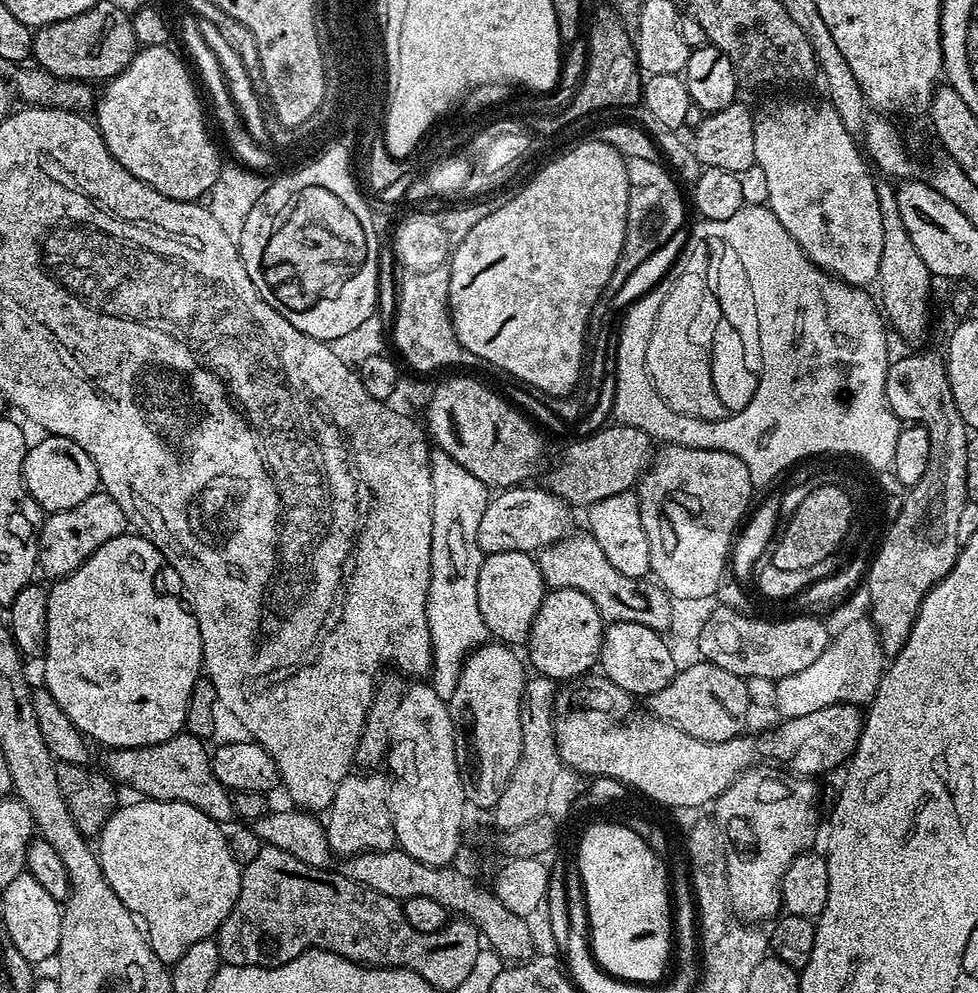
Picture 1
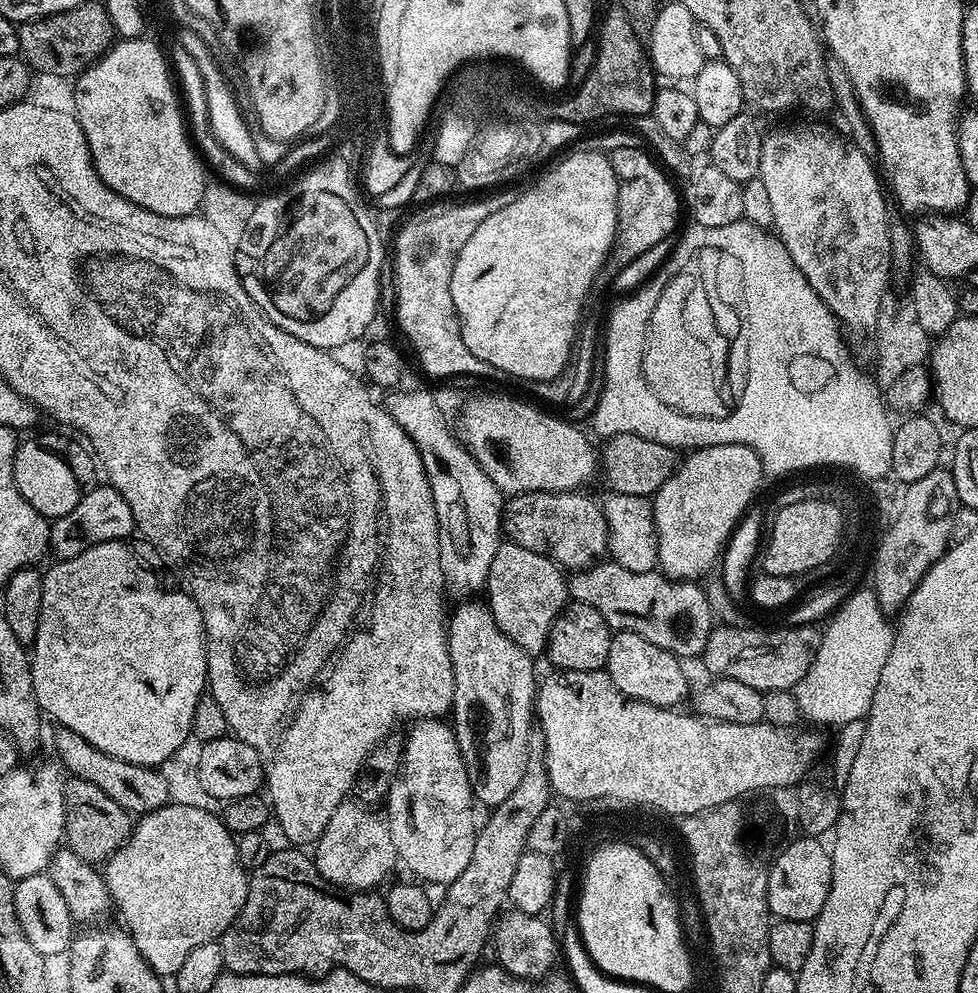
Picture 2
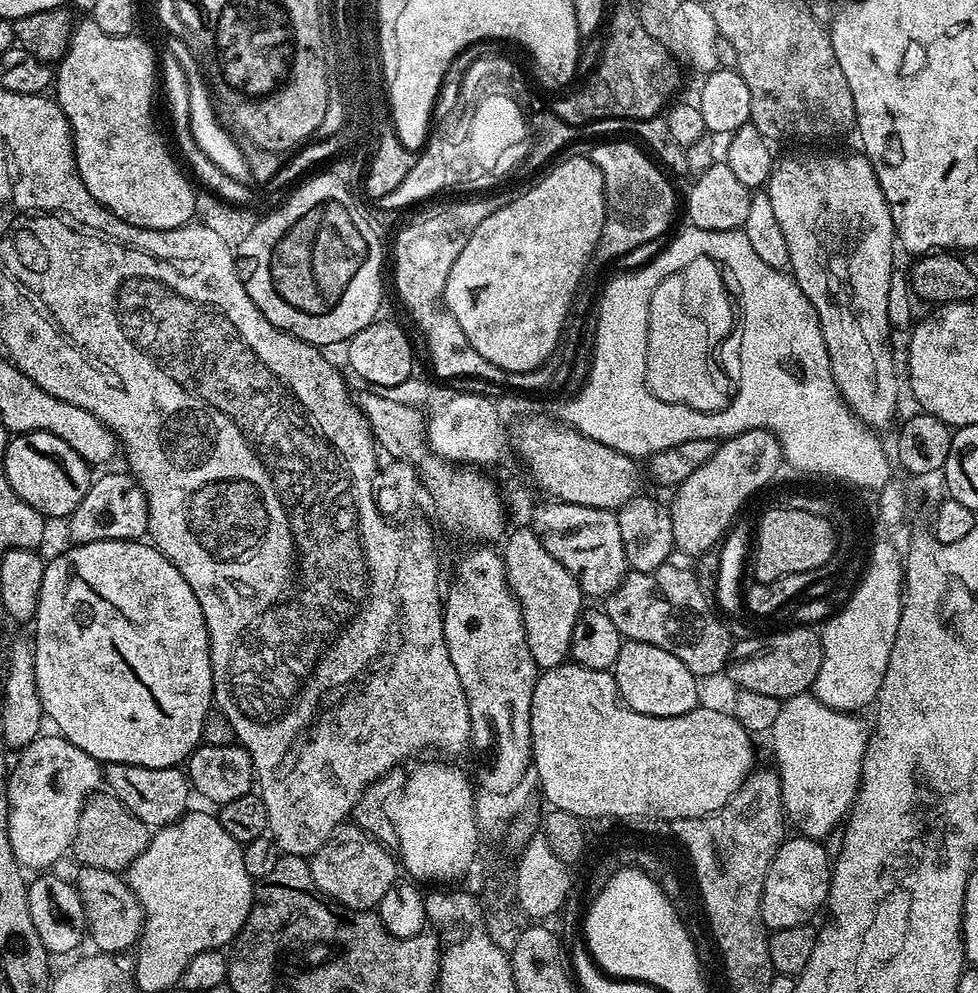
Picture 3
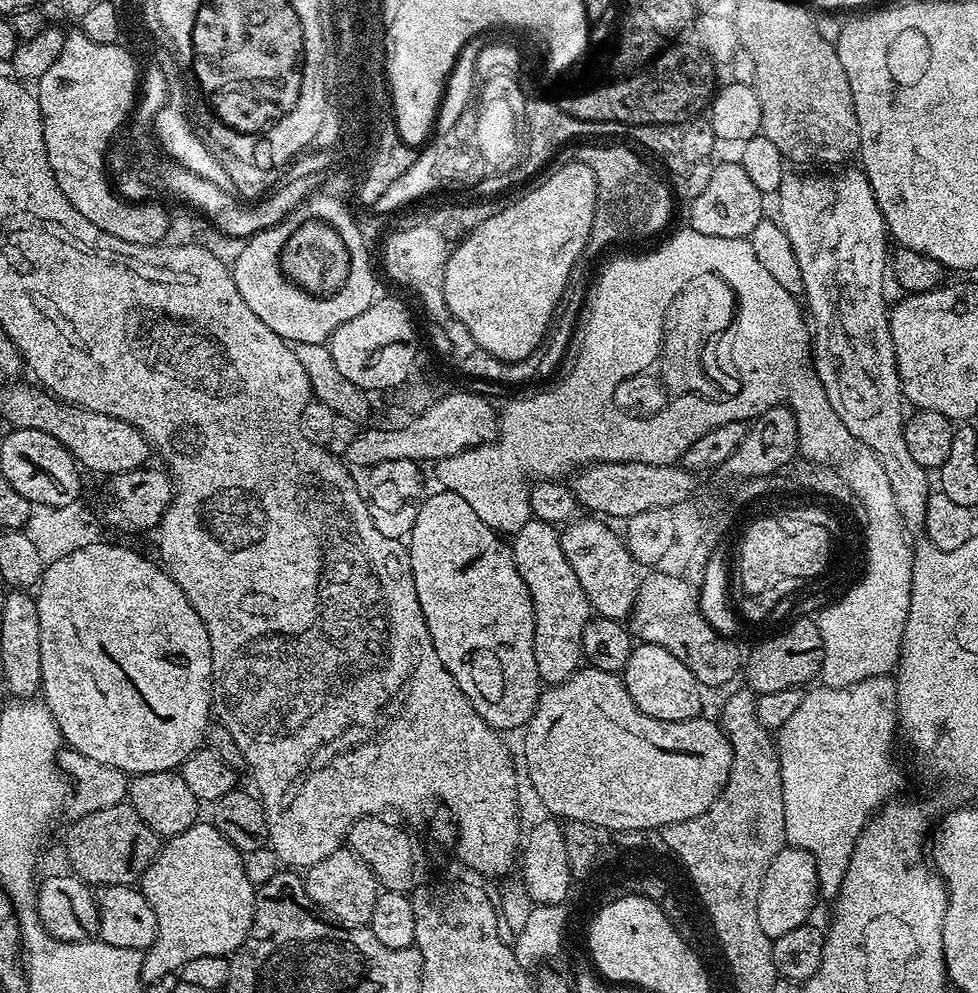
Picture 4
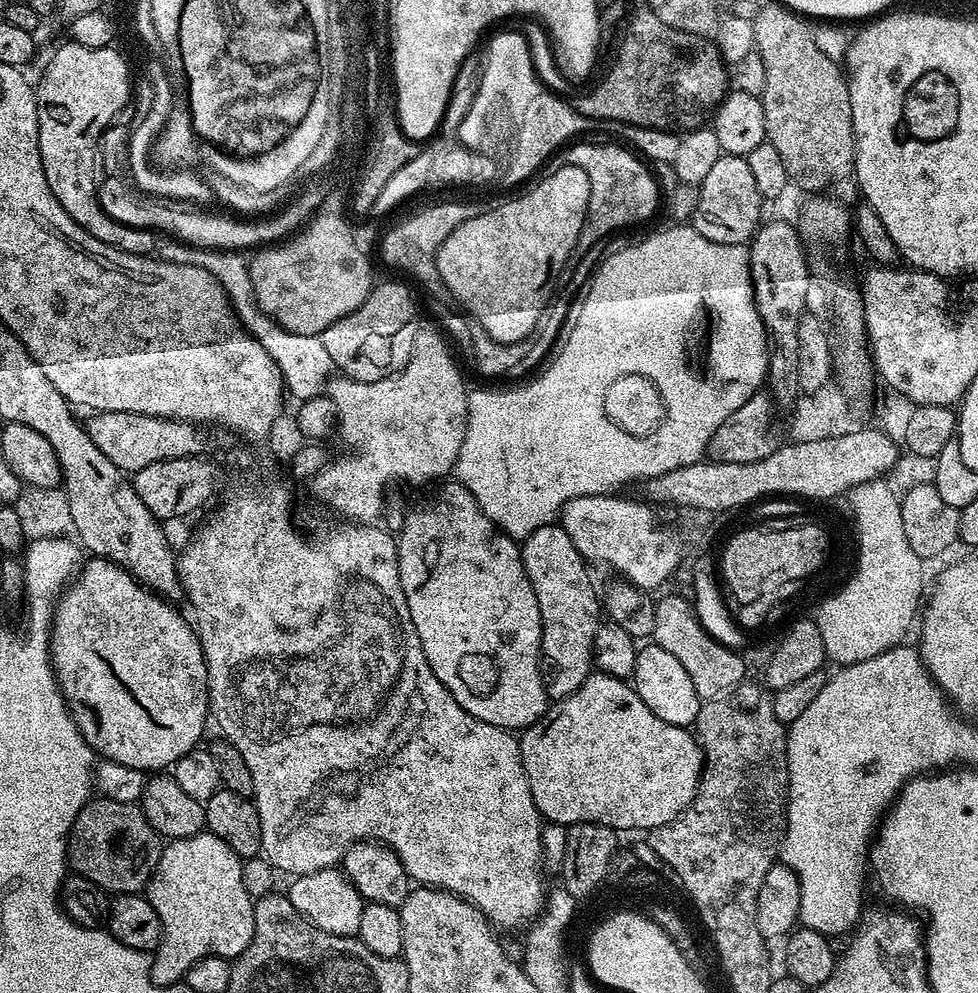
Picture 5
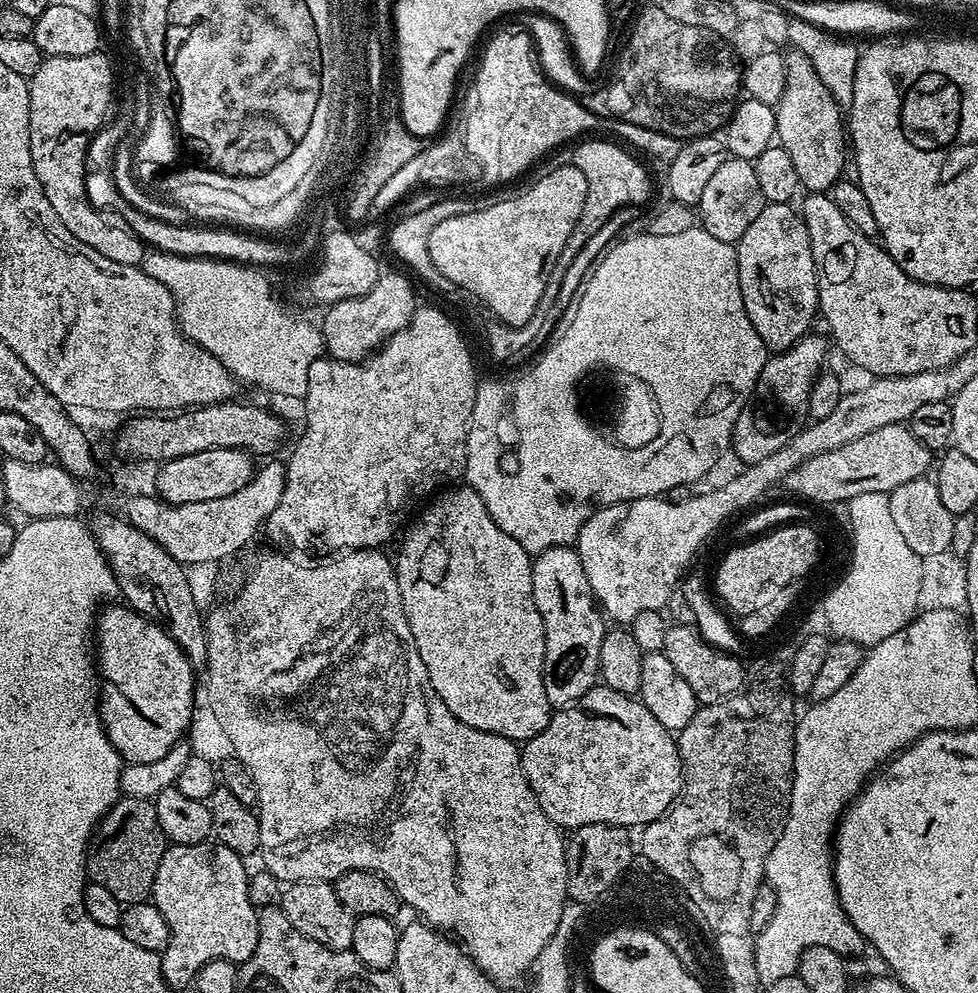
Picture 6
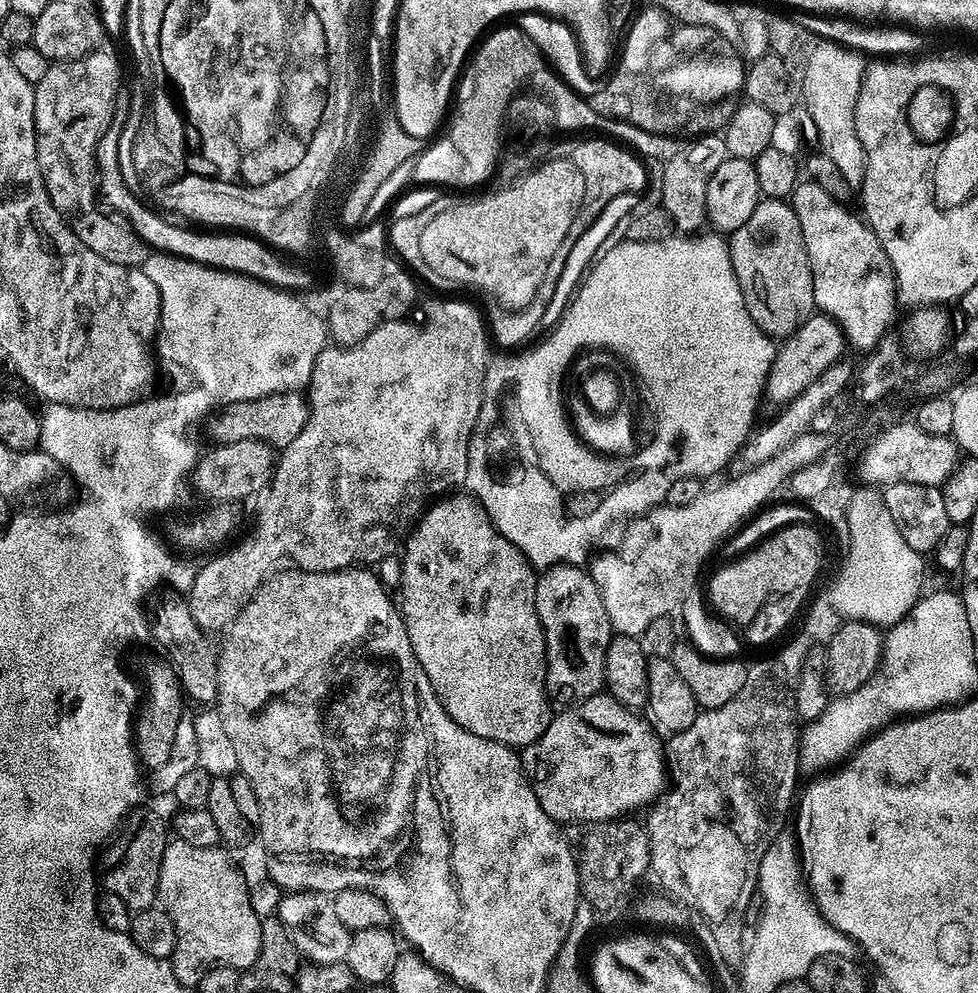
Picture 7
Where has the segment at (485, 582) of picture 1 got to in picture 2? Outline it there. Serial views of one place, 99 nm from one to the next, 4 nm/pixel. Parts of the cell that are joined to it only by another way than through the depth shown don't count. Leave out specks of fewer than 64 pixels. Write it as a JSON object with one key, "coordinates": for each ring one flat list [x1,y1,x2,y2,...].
{"coordinates":[[501,542,494,554,494,562,490,562,490,574,486,585,486,603,492,611,497,626,526,654,533,658,543,657,548,647,548,635,554,626,554,622,562,615,566,605,569,603,568,580,562,571,560,564,550,557,533,552,513,542]]}

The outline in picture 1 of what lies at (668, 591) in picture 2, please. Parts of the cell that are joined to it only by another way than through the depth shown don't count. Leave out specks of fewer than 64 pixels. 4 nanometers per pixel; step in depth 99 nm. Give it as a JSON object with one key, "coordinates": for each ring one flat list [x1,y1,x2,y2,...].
{"coordinates":[[587,530,573,531,548,544,538,552,538,559,544,583,549,589,582,590,582,594,586,594,586,598,598,606,598,614,606,622,638,622,657,630,667,629,672,623,672,600,659,583,647,584,647,579,635,580,621,574,607,560,606,554,602,554,598,542,594,542,592,533]]}

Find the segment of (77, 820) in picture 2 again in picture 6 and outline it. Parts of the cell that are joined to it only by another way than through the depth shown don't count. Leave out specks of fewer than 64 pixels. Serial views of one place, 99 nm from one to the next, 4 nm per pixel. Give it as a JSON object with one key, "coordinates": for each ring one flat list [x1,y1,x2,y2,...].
{"coordinates":[[124,796,96,825,86,853,87,879,106,886,122,906,143,904,151,897,154,874,158,874,158,862,162,862,165,847,155,803]]}

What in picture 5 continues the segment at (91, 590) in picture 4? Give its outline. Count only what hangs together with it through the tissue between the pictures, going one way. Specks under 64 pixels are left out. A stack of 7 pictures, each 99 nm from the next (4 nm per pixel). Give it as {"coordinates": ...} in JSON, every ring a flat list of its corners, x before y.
{"coordinates":[[92,558,77,571,66,591,56,602,56,610,52,614,50,629,50,651,52,668,56,671,56,680,60,684,60,693,72,709,72,717,82,734,84,741,92,747,97,757,122,762,122,766,134,766,134,770,142,770,145,774,157,770,168,770,193,748,201,743,200,735,204,732,204,723,210,720,210,705,208,703,208,667,204,661,204,651,200,645,200,637,193,625,184,621,175,603,169,602,163,596,156,595,151,588,145,588,139,580,134,579,124,568,119,568,114,562]]}

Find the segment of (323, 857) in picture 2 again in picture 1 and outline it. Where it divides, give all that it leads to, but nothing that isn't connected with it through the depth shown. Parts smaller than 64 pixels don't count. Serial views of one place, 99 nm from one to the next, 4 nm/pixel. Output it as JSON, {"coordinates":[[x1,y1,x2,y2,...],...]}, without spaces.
{"coordinates":[[350,774,334,794,326,812,326,827,329,846,337,857,351,858,364,852,388,851,397,843,388,804,390,780,387,775,376,775,380,774]]}

